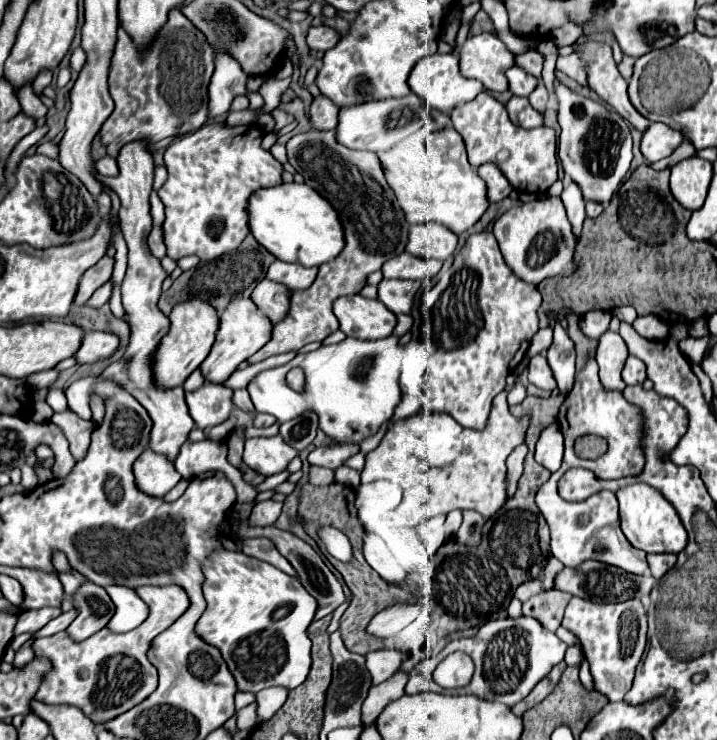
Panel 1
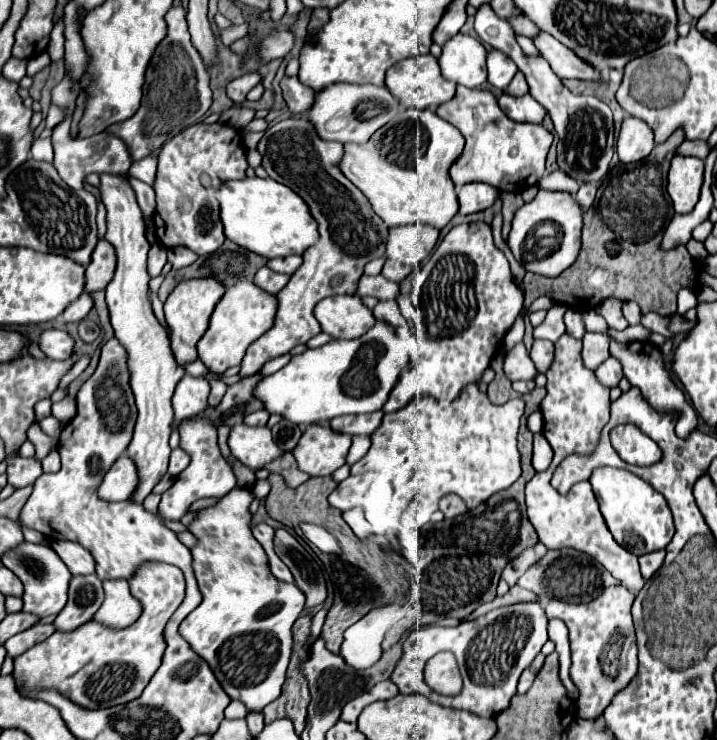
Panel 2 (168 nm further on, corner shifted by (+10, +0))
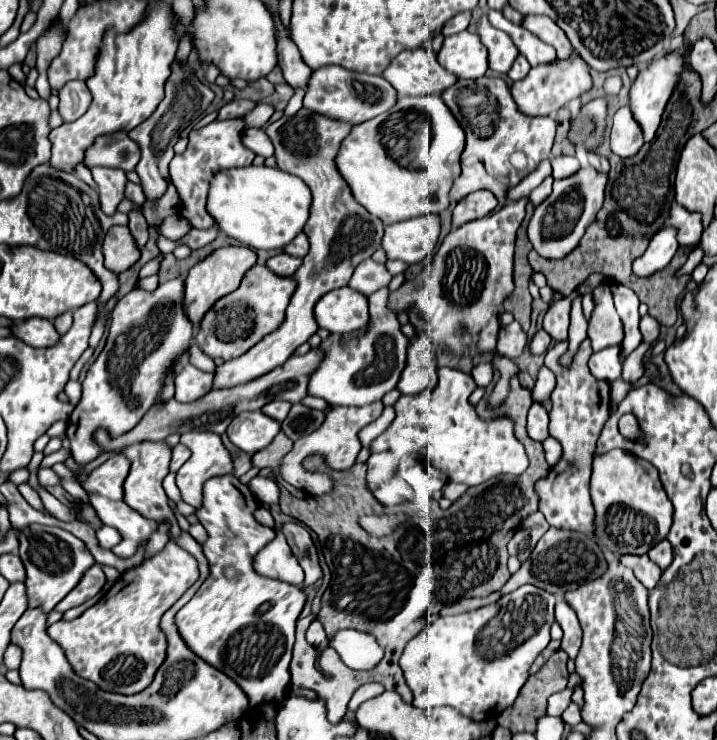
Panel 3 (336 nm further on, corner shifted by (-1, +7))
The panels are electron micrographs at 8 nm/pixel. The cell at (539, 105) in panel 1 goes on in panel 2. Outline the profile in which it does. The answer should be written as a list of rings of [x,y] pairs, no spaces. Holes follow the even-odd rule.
[[[517,72],[517,76],[513,78],[513,82],[509,84],[507,92],[511,96],[525,96],[525,92],[529,92],[529,86],[525,84],[525,76],[521,76],[521,72]]]

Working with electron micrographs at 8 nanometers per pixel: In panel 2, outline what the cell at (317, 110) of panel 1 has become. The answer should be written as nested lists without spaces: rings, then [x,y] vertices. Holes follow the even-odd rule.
[[[285,76],[281,82],[281,88],[291,114],[305,114],[315,102],[315,92],[309,86],[303,86],[297,78]]]

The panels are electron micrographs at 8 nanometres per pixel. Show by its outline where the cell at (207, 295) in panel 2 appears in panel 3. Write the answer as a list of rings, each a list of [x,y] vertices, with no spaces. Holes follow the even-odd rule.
[[[220,247],[212,251],[208,257],[204,257],[204,261],[198,261],[196,267],[192,267],[186,277],[184,309],[186,309],[188,319],[192,323],[200,323],[200,319],[212,307],[212,303],[232,293],[240,285],[244,273],[254,265],[256,265],[256,253],[248,247]]]

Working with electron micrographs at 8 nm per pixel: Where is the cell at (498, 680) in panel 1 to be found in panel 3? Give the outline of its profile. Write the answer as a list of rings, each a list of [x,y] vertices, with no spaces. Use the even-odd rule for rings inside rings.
[[[522,585],[498,601],[428,623],[408,641],[400,667],[420,709],[454,707],[472,721],[496,719],[528,679],[532,661],[550,641],[556,597],[534,585]]]

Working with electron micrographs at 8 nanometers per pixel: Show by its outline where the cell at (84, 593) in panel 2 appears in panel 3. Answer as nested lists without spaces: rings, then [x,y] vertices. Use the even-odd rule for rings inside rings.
[[[92,565],[84,573],[80,583],[72,589],[72,593],[68,593],[68,597],[64,597],[64,601],[60,601],[60,605],[56,605],[56,611],[64,613],[64,611],[68,611],[68,609],[72,609],[76,605],[82,605],[86,599],[90,599],[96,593],[100,593],[104,583],[106,583],[106,577],[104,577],[102,569],[98,565]]]

